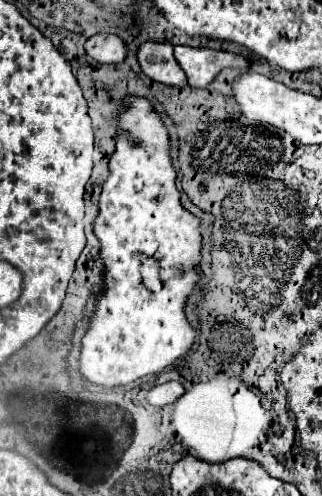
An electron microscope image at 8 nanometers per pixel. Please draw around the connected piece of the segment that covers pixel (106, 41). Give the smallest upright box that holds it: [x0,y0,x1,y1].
[84,34,126,64]

